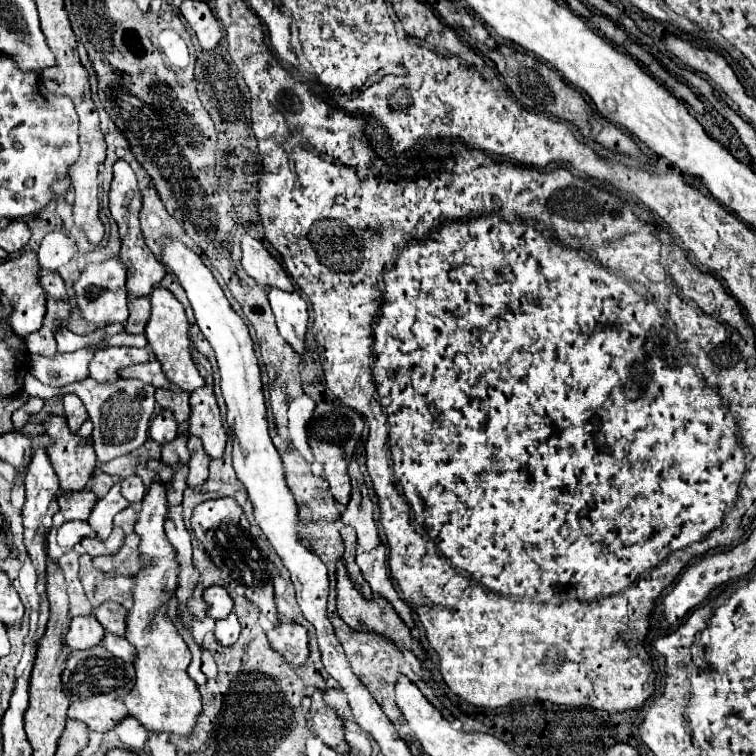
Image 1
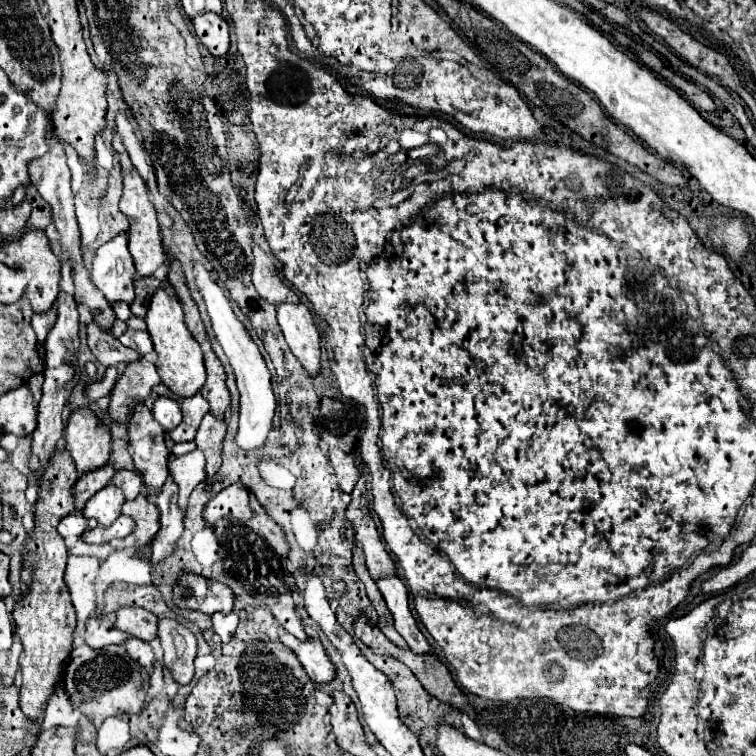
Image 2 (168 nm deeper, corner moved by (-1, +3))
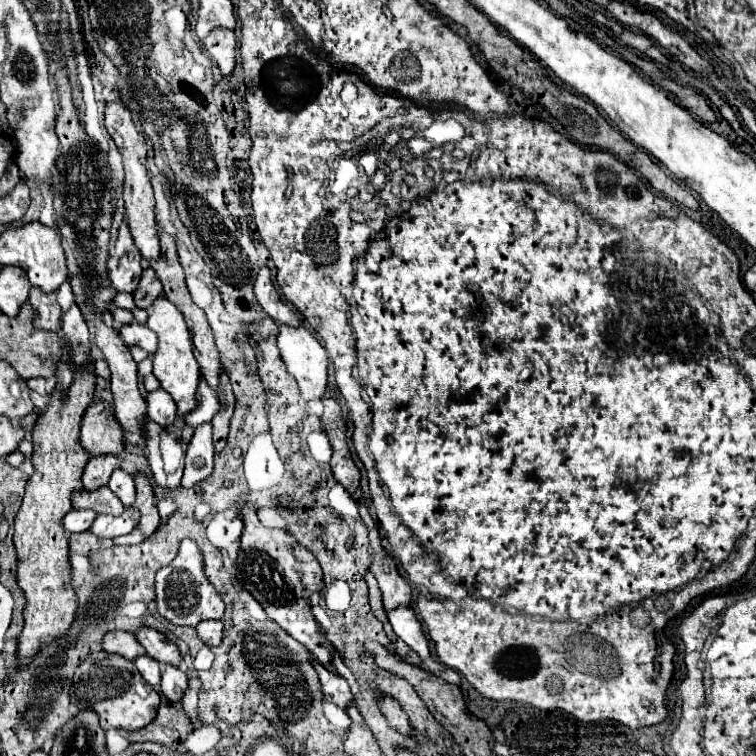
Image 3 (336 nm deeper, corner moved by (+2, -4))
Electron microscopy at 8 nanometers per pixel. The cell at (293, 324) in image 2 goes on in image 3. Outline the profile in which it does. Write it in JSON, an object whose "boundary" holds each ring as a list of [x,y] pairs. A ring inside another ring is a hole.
{"boundary":[[[279,325],[277,347],[279,347],[281,359],[283,359],[285,367],[287,367],[287,371],[295,377],[303,399],[305,399],[305,401],[321,399],[323,393],[325,393],[325,387],[327,387],[327,365],[329,365],[329,361],[327,361],[325,349],[323,349],[321,343],[313,337],[313,333],[309,333],[305,327],[293,329],[293,327],[289,327],[289,325]]]}

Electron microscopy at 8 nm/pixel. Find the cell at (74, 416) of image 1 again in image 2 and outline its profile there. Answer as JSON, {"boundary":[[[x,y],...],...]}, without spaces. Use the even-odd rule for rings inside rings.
{"boundary":[[[108,368],[102,380],[94,380],[94,382],[86,384],[86,388],[84,388],[84,396],[86,396],[90,402],[100,400],[102,396],[106,396],[106,394],[110,392],[112,384],[116,382],[116,376],[118,376],[118,370],[116,370],[116,368]]]}

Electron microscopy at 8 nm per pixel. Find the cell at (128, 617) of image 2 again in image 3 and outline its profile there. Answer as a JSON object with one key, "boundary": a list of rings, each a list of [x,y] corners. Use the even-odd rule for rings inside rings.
{"boundary":[[[143,627],[139,629],[137,633],[137,639],[139,643],[145,647],[145,651],[149,653],[149,657],[153,657],[155,661],[159,663],[165,663],[165,665],[173,665],[173,667],[179,667],[183,657],[177,649],[177,645],[173,641],[169,641],[163,633],[159,633],[157,629],[151,629],[151,627]]]}

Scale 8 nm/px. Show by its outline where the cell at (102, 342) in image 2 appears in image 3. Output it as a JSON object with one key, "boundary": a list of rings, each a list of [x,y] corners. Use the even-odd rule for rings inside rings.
{"boundary":[[[73,303],[69,311],[61,315],[61,327],[59,327],[59,337],[65,339],[71,347],[71,357],[75,363],[85,365],[91,357],[91,335],[85,323],[85,317],[81,315],[81,309]]]}

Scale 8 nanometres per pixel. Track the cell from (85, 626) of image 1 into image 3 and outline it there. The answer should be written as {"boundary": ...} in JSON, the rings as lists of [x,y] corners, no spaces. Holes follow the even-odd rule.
{"boundary":[[[109,631],[103,637],[101,647],[103,647],[103,651],[119,653],[121,657],[125,657],[129,661],[137,659],[137,655],[145,655],[145,649],[141,647],[141,643],[137,643],[137,637],[127,631]]]}

